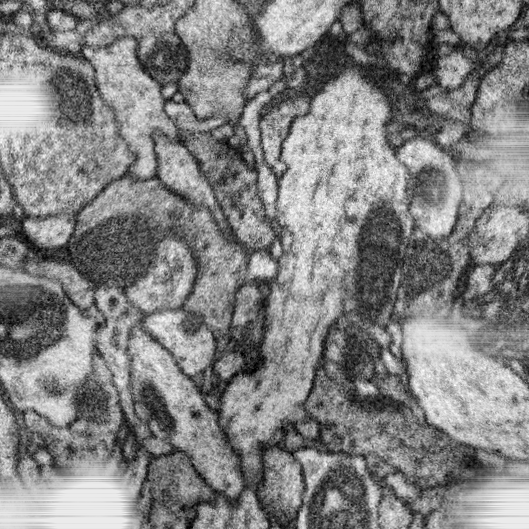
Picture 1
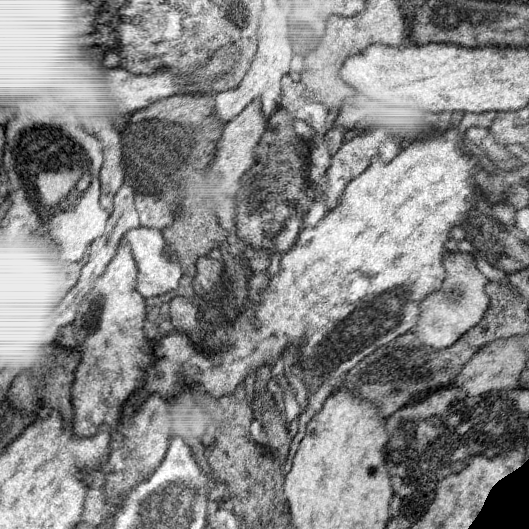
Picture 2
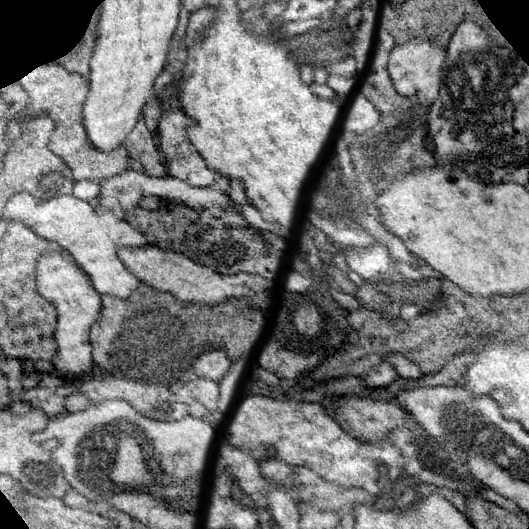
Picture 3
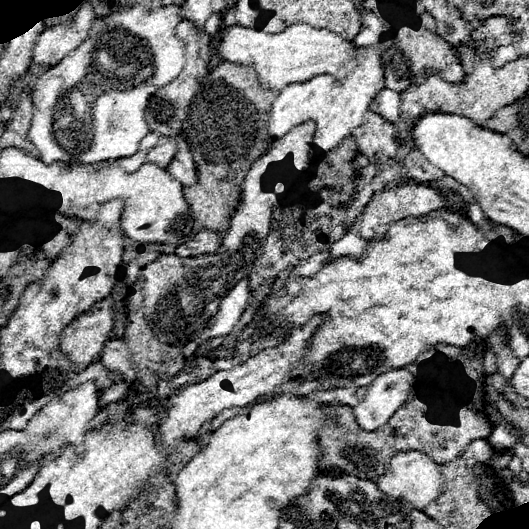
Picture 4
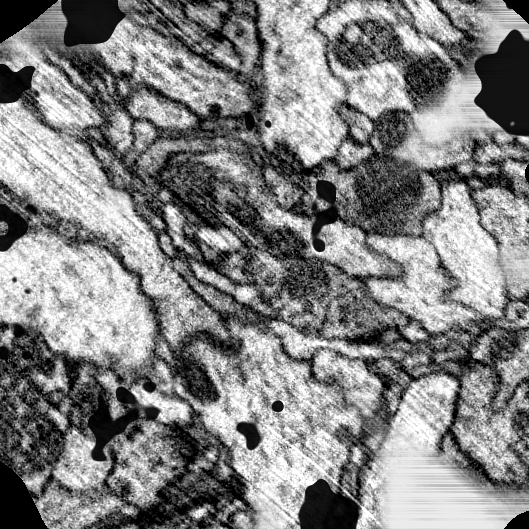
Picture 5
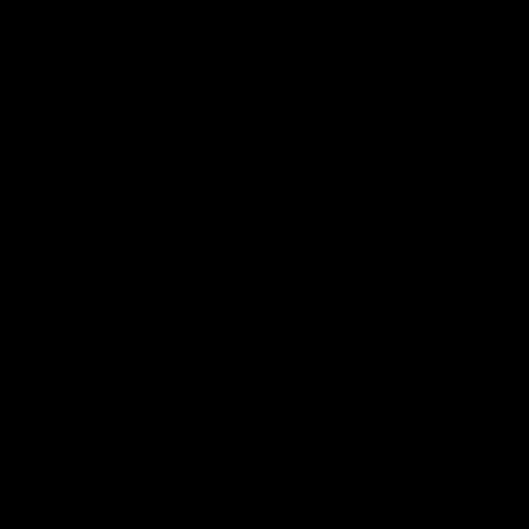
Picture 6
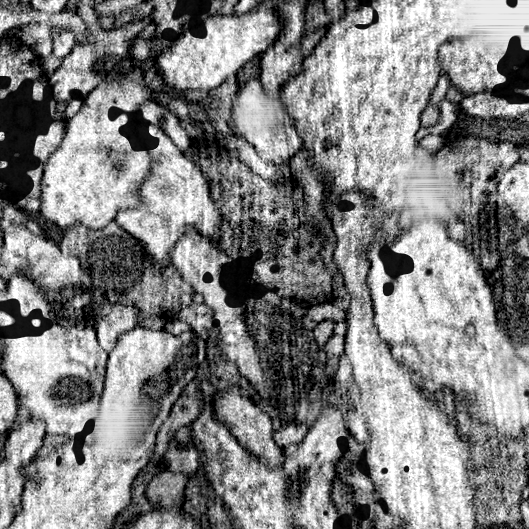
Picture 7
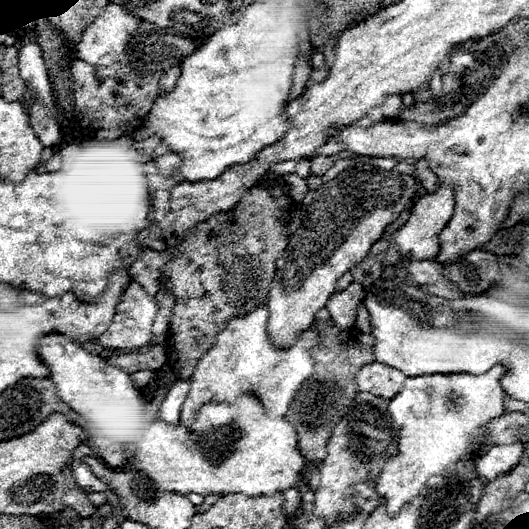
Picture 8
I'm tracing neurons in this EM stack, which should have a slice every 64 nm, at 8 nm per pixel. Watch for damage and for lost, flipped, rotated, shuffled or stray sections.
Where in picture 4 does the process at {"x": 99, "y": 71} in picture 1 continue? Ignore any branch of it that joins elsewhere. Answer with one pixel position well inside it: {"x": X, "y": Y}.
{"x": 335, "y": 107}

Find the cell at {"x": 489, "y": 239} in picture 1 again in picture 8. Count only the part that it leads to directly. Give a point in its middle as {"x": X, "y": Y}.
{"x": 103, "y": 41}

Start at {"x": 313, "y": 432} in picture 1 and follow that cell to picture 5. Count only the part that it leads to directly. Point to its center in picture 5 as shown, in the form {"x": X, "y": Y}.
{"x": 145, "y": 133}

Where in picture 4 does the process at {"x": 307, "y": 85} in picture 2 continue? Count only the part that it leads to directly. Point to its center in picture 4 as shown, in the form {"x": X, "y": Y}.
{"x": 485, "y": 90}

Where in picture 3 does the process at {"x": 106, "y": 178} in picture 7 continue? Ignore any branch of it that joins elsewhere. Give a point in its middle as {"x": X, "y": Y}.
{"x": 76, "y": 300}

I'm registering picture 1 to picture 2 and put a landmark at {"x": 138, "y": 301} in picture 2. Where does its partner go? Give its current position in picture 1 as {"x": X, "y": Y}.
{"x": 187, "y": 387}

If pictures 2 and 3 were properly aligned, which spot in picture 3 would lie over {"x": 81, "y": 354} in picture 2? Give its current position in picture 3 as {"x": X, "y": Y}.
{"x": 294, "y": 462}

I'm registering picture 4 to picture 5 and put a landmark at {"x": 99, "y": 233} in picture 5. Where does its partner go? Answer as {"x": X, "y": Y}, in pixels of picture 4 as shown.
{"x": 202, "y": 425}

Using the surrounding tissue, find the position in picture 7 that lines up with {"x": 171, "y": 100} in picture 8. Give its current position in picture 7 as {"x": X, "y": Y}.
{"x": 448, "y": 231}

